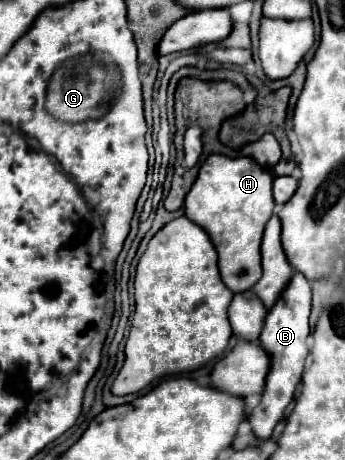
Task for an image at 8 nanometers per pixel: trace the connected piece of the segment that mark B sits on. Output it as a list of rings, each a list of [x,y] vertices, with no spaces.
[[[294,274],[290,280],[290,288],[286,288],[286,294],[282,294],[282,300],[274,304],[274,308],[268,312],[262,334],[260,334],[260,346],[268,352],[270,356],[270,370],[266,376],[266,386],[262,392],[260,404],[246,416],[246,420],[252,426],[252,434],[260,440],[270,438],[274,426],[282,418],[286,406],[294,398],[296,384],[302,378],[304,370],[304,360],[308,356],[308,336],[310,336],[310,326],[308,326],[308,316],[310,316],[310,282],[302,274]]]

